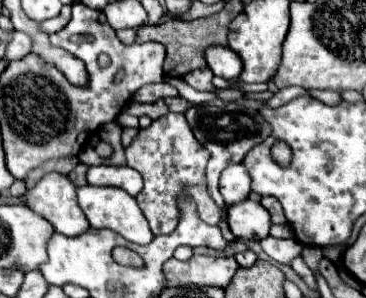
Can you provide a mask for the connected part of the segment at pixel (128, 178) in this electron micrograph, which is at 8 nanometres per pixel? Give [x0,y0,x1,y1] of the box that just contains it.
[87,164,143,196]

